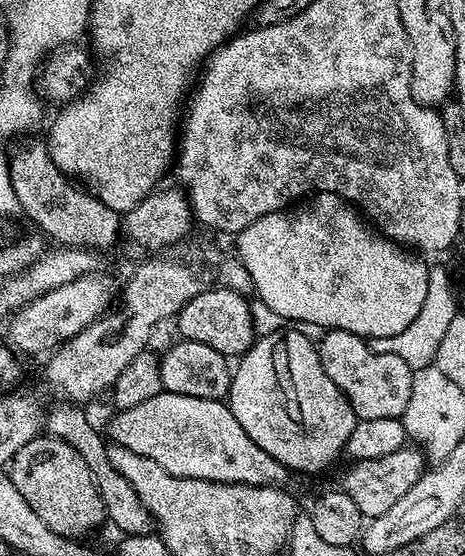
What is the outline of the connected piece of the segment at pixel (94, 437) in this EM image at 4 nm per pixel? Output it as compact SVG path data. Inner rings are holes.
M61 403L47 410L46 413L46 429L53 437L70 443L70 447L74 447L74 451L78 451L86 459L86 467L90 467L90 475L94 475L94 483L98 487L98 491L102 495L102 503L104 511L109 522L113 521L124 535L142 535L143 533L153 532L154 522L150 511L146 511L146 507L142 503L142 499L138 499L138 493L134 491L134 487L130 487L130 483L126 483L126 479L122 479L122 475L118 475L118 470L114 467L114 463L110 463L110 455L108 454L108 445L105 438L88 422L88 417L83 413L81 406L76 403Z

